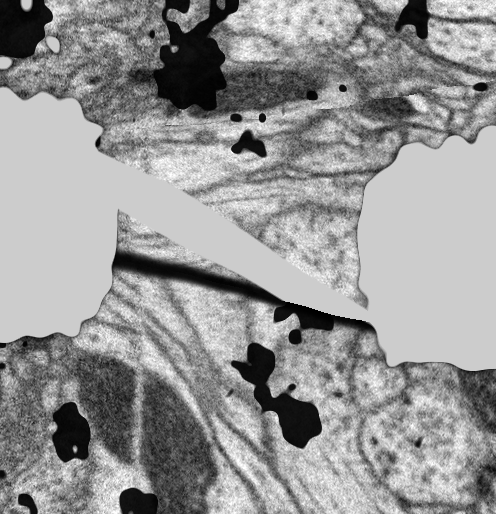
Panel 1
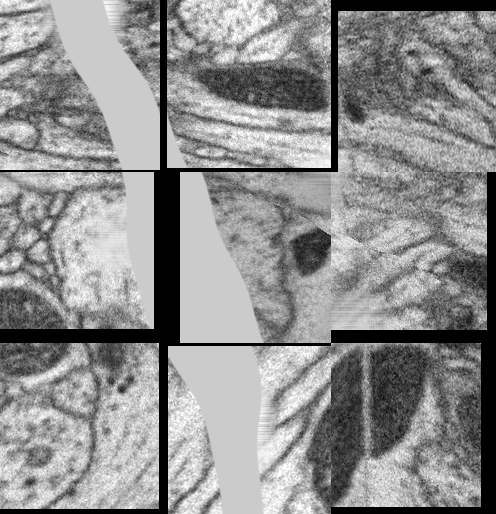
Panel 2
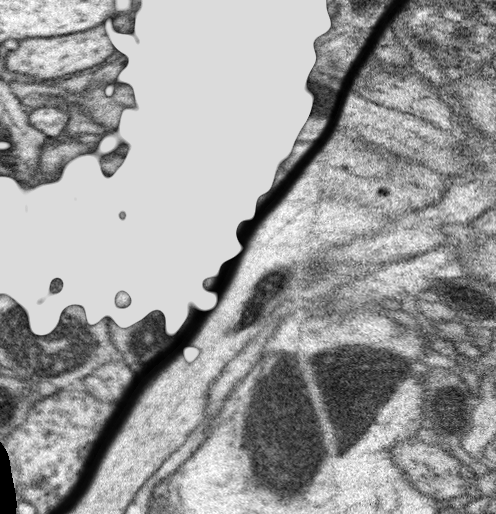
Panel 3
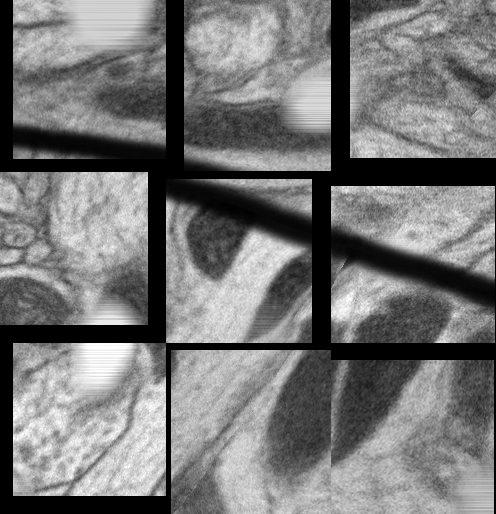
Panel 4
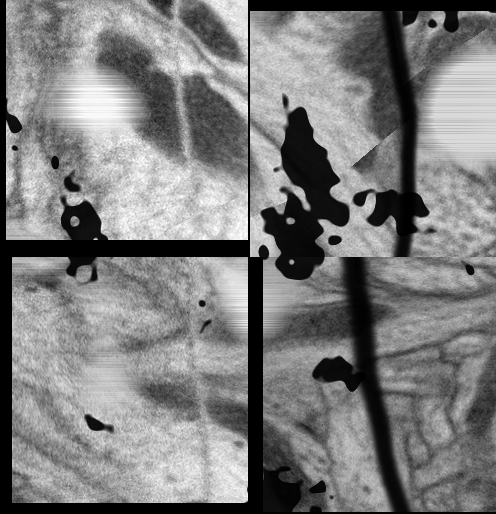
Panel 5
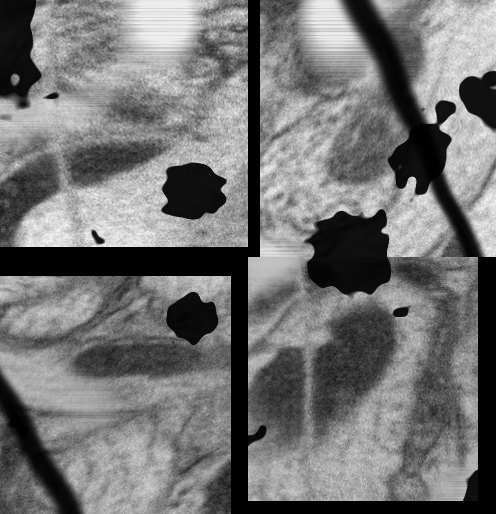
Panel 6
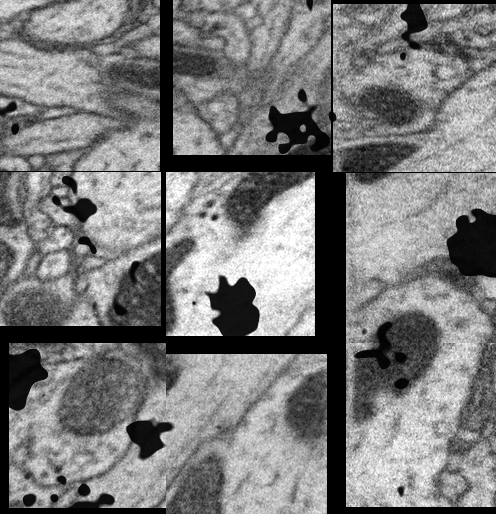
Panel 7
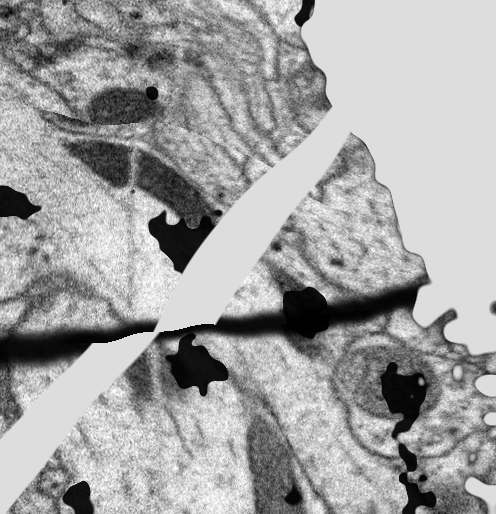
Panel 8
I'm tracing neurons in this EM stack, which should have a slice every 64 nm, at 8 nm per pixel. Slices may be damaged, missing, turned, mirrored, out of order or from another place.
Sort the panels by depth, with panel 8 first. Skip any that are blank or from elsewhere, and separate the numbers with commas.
8, 7, 6, 5, 4, 3, 2, 1

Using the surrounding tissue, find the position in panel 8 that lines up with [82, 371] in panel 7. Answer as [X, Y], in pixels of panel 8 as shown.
[419, 366]

